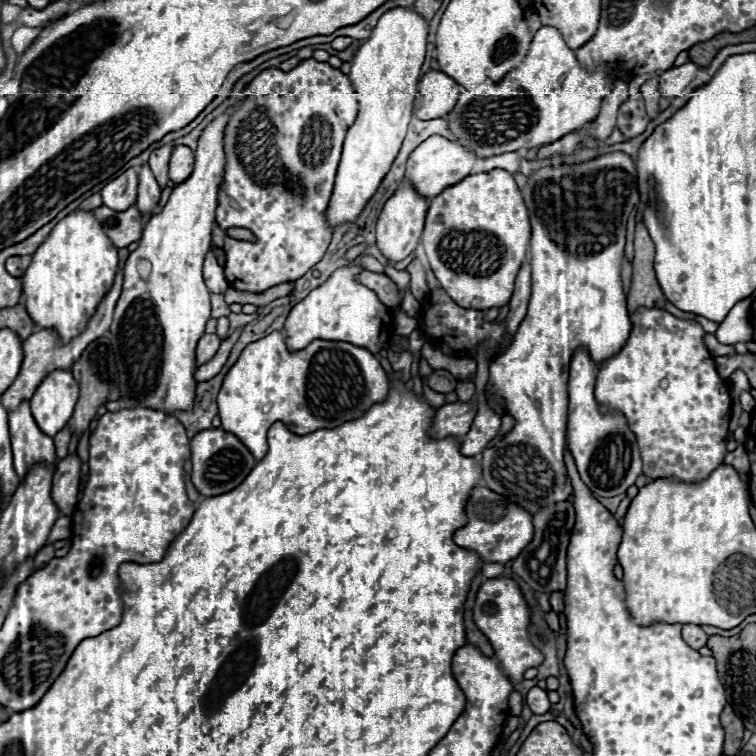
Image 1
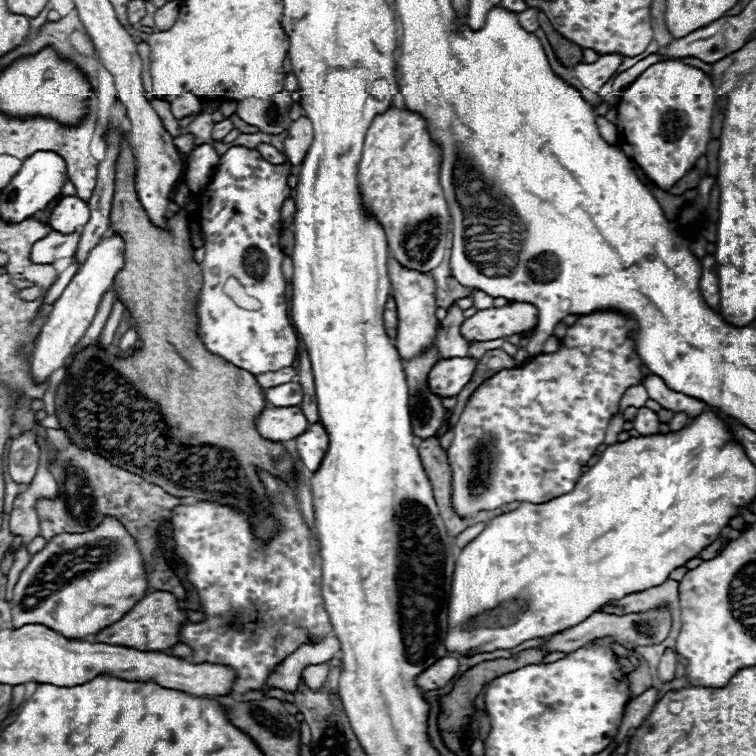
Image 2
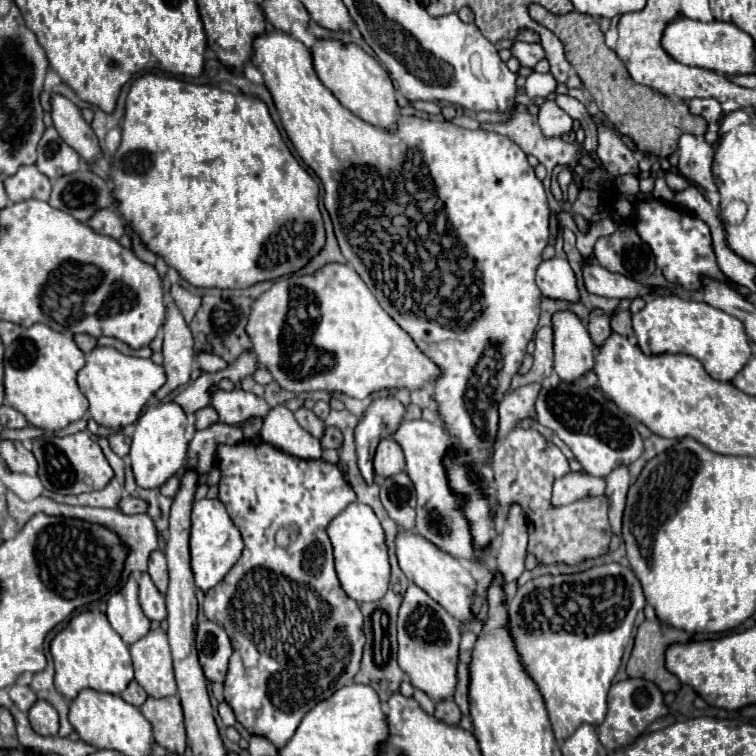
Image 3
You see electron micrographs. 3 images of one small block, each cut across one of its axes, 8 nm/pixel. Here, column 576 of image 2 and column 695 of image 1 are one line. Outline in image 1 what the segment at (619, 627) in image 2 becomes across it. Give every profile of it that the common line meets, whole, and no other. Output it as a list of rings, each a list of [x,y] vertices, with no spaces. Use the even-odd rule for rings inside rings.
[[[684,624],[684,628],[682,628],[682,638],[684,638],[686,644],[692,646],[694,650],[700,650],[700,648],[706,646],[706,642],[708,642],[708,634],[706,634],[698,624]]]

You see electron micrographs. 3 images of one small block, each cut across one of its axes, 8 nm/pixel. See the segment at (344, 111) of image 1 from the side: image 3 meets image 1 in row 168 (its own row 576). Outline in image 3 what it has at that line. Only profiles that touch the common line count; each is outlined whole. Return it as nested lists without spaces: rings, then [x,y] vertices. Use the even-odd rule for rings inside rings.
[[[264,440],[238,442],[234,446],[218,444],[214,456],[220,458],[222,472],[218,500],[240,530],[244,550],[224,580],[206,592],[204,616],[220,624],[232,642],[234,652],[224,680],[224,698],[234,710],[236,720],[250,734],[266,736],[276,748],[282,748],[296,732],[304,714],[350,684],[360,668],[364,648],[362,612],[358,602],[348,598],[338,582],[332,544],[326,534],[330,520],[348,504],[356,502],[356,494],[344,480],[344,472],[338,464],[330,464],[322,458],[296,458]],[[280,528],[286,528],[290,534],[290,544],[286,548],[278,546],[274,540]]]

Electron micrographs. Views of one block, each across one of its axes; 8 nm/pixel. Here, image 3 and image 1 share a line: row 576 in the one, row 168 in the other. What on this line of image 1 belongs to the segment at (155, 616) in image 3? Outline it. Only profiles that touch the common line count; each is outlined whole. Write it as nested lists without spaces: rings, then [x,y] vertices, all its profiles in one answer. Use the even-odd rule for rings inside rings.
[[[148,164],[140,166],[140,170],[138,170],[138,200],[136,200],[138,210],[142,214],[144,212],[152,212],[158,206],[160,192],[162,192],[162,188],[158,186],[150,166]]]

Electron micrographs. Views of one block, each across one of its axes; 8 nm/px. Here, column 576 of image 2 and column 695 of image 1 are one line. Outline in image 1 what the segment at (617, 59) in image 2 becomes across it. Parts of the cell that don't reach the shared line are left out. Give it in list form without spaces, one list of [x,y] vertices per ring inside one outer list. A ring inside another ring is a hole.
[[[688,62],[688,64],[682,64],[682,66],[676,66],[676,68],[670,68],[666,72],[662,72],[662,78],[660,78],[660,94],[666,96],[666,98],[674,98],[674,96],[680,96],[688,84],[696,78],[700,66]]]

